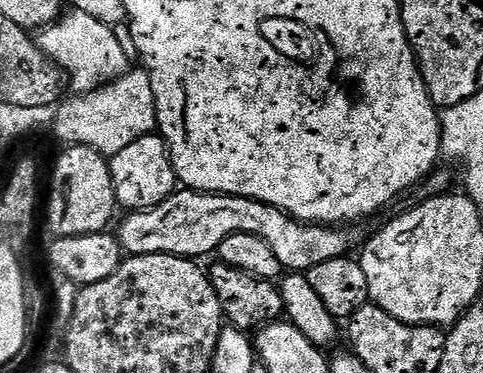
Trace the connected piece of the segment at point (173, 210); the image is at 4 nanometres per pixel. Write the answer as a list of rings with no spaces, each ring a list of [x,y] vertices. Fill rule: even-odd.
[[[175,191],[160,206],[130,212],[127,220],[116,229],[123,253],[130,256],[168,254],[187,258],[203,258],[217,253],[224,238],[232,234],[256,234],[272,246],[283,269],[290,274],[305,274],[312,266],[340,258],[351,250],[350,236],[346,230],[334,226],[315,226],[295,220],[284,210],[243,196],[220,196],[212,192]]]

